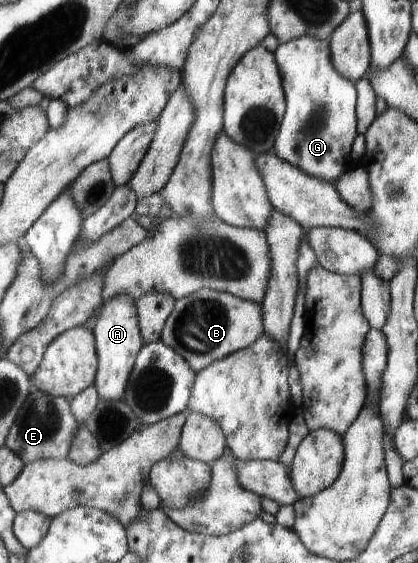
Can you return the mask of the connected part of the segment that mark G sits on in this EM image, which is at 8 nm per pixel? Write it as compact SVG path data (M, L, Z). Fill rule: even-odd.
M305 34L290 42L280 43L276 48L274 54L281 74L286 110L273 152L279 156L279 159L286 160L306 172L307 175L334 184L353 165L351 147L358 130L355 129L357 93L355 93L355 84L339 75L334 68L333 60L330 58L329 43L330 41L327 40L319 40L317 36Z

